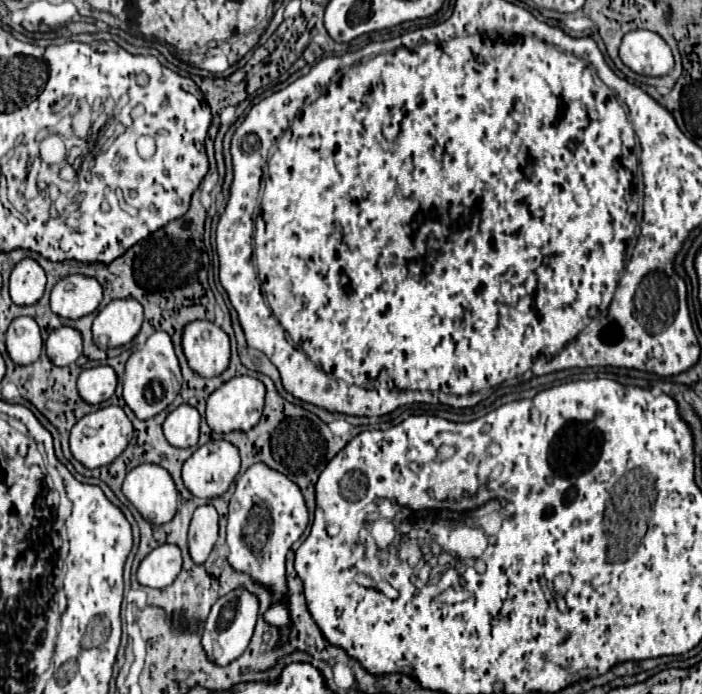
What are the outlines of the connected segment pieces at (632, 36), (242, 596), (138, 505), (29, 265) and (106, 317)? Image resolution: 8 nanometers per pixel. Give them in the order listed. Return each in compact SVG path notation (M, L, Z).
M631 31L625 35L619 57L637 75L663 77L673 69L673 53L669 45L653 31Z
M237 589L227 593L225 597L221 597L213 607L211 613L205 621L203 627L203 635L201 635L201 645L207 653L207 659L213 661L219 667L229 665L231 661L235 661L237 657L241 657L241 653L247 649L249 639L253 635L253 627L257 623L259 617L259 605L257 605L257 597L251 595L245 589Z
M151 463L135 467L125 477L123 493L141 517L153 525L163 525L175 517L177 489L163 467Z
M23 259L11 273L9 295L15 305L35 305L45 291L45 271L33 261Z
M115 299L93 321L93 341L99 349L121 347L141 329L143 307L135 299Z

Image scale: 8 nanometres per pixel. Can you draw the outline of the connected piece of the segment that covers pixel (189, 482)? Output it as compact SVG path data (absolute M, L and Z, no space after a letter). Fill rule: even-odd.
M209 441L183 465L183 483L199 499L221 497L239 473L239 451L229 441Z

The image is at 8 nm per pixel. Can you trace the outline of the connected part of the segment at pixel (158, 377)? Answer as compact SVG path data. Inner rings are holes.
M157 331L147 339L143 349L137 349L129 357L123 377L123 399L129 405L129 409L135 413L135 417L145 421L155 417L175 401L181 383L183 383L183 375L173 349L173 341L165 331Z

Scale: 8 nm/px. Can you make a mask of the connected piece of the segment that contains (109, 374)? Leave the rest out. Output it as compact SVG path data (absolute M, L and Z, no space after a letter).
M109 365L85 369L77 381L79 395L89 405L99 405L107 401L115 393L115 387L117 387L117 375Z

